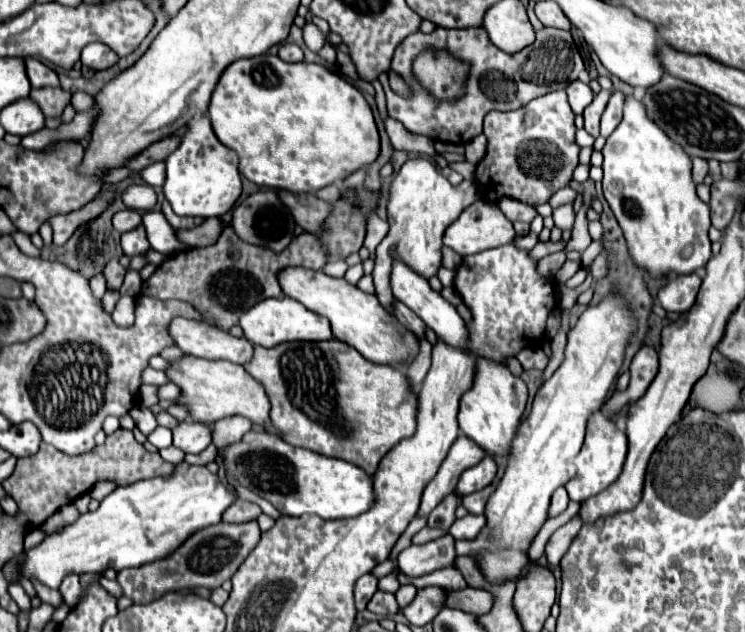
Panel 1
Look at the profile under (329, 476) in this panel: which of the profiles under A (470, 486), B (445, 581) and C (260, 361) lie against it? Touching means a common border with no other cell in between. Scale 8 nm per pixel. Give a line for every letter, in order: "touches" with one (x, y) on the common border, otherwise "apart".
A: apart
B: apart
C: touches (327, 455)

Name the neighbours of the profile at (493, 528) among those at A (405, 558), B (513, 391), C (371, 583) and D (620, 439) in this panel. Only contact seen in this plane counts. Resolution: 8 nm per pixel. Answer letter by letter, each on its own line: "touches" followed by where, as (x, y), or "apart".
A: touches (454, 548)
B: touches (514, 440)
C: apart
D: touches (582, 447)

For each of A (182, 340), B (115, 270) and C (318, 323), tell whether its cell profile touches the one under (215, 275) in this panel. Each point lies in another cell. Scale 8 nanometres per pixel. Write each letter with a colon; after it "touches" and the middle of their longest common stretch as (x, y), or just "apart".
A: touches (217, 326)
B: apart
C: touches (257, 303)

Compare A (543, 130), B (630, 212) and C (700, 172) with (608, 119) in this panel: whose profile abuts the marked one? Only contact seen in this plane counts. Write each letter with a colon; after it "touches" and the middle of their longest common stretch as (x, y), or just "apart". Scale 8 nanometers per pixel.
A: apart
B: touches (621, 118)
C: apart

